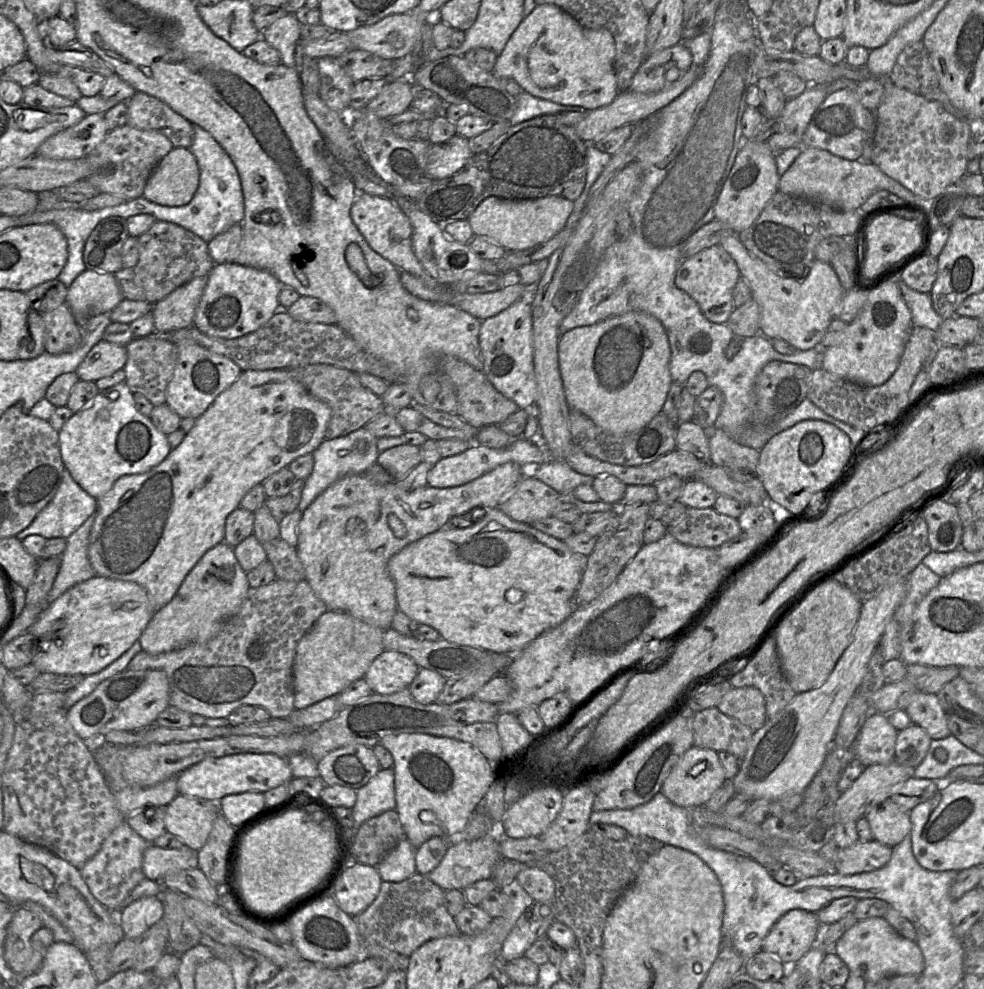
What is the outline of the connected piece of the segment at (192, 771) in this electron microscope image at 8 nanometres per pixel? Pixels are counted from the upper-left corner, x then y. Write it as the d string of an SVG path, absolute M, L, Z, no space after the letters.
M246 752L205 758L180 772L176 780L179 795L219 802L227 795L249 791L264 793L282 784L287 784L292 778L287 758L273 753Z

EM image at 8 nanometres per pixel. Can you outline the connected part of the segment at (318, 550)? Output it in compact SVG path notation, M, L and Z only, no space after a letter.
M506 462L461 486L438 488L426 485L414 490L403 489L396 479L378 485L369 481L364 474L343 476L322 492L303 512L296 549L305 568L305 580L328 610L345 612L358 620L387 630L391 628L398 611L395 584L387 571L390 558L407 545L440 530L454 516L472 513L474 509L499 507L524 475L523 466L516 462Z

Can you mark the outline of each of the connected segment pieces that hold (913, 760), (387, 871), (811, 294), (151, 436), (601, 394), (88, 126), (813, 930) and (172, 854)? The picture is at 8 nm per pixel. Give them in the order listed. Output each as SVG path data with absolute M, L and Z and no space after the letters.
M911 723L898 732L895 760L901 765L916 769L927 755L931 742L932 738L923 728Z
M403 837L377 865L382 881L401 882L416 873L416 849Z
M738 234L724 236L719 244L737 264L741 277L751 289L752 298L759 305L760 333L769 339L782 339L797 350L806 351L819 347L845 294L831 264L815 259L804 279L781 277L752 255L739 240Z
M124 381L99 391L88 405L74 413L59 431L59 443L65 468L74 481L95 499L105 495L120 477L142 474L159 465L172 450L167 436L157 430L149 417L137 411L133 393Z
M642 311L576 327L561 334L558 343L559 371L568 406L615 434L644 427L662 410L672 383L670 358L664 326Z
M89 114L78 124L46 139L35 155L49 159L85 158L105 139L109 131L104 114Z
M790 910L770 929L762 942L762 951L784 965L793 965L819 942L822 928L815 913Z
M149 844L143 853L142 871L146 879L161 881L164 876L198 867L198 851L183 846L164 849Z

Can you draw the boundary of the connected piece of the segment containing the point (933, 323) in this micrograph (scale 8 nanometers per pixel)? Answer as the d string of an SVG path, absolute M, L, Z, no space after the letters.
M898 279L900 292L910 309L913 327L926 327L936 331L943 319L934 310L930 293L921 293L908 287Z

